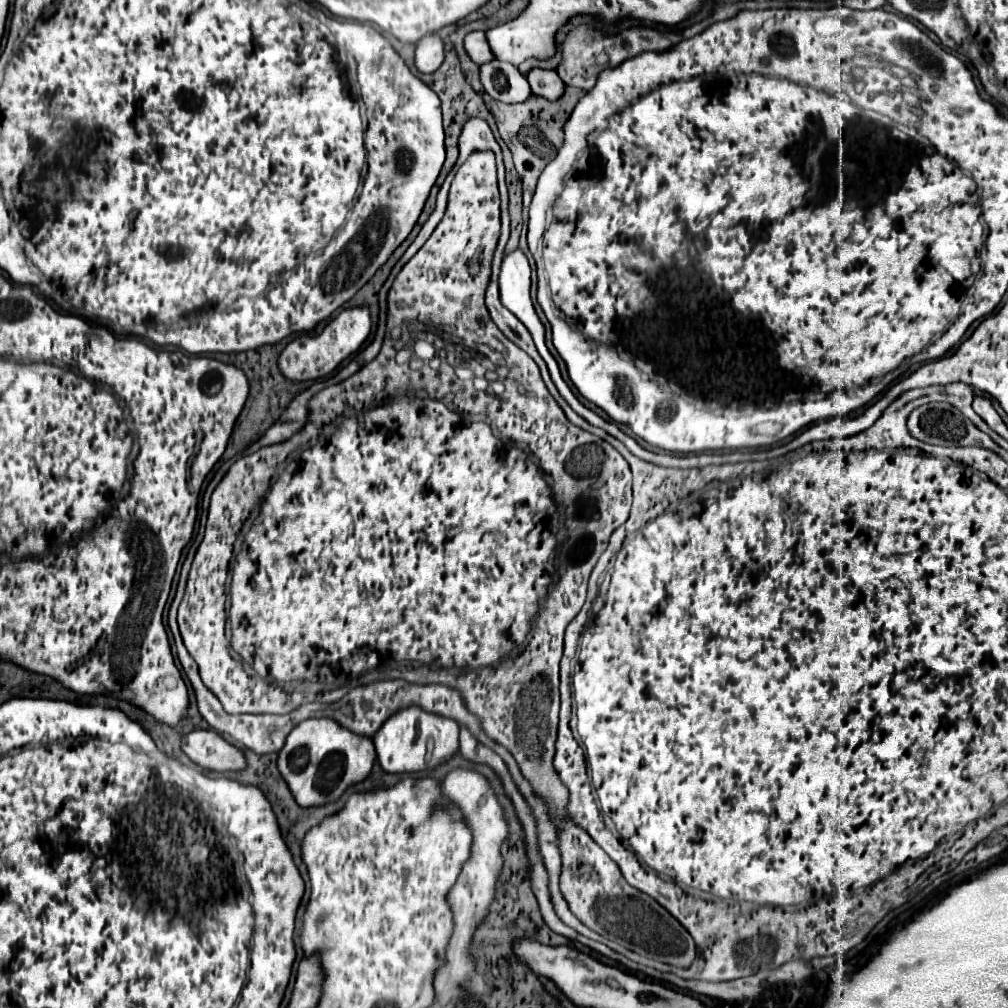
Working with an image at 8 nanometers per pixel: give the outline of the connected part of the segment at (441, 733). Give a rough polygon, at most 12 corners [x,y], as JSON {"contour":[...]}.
{"contour":[[400,707],[372,737],[388,773],[458,751],[458,723]]}

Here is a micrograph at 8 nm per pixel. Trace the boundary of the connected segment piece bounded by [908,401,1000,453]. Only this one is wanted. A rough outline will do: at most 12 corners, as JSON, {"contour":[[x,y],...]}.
{"contour":[[916,407],[908,431],[932,445],[1000,447],[956,407]]}

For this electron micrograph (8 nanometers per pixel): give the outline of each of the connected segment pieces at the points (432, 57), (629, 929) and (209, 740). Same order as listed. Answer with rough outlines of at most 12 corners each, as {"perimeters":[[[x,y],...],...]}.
{"perimeters":[[[426,35],[416,45],[416,67],[434,73],[444,61],[444,43]],[[568,817],[560,889],[626,949],[690,967],[690,933]],[[212,729],[180,735],[180,747],[202,769],[240,771],[242,751]]]}

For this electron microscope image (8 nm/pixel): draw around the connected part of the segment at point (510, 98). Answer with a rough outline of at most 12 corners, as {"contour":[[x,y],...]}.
{"contour":[[500,59],[480,65],[492,99],[520,103],[530,85],[518,67]]}

